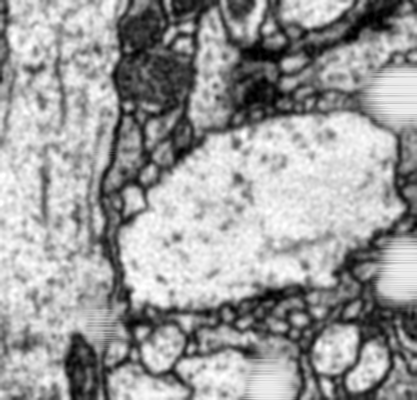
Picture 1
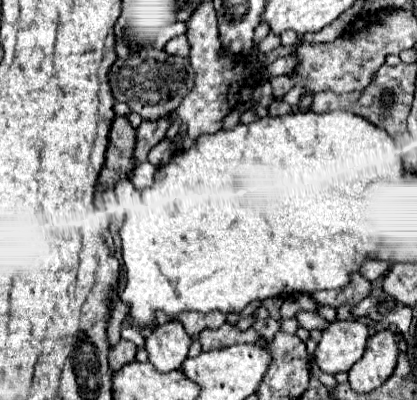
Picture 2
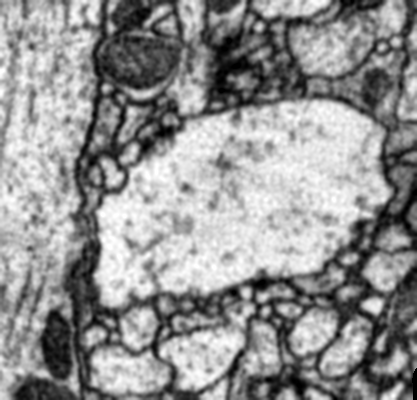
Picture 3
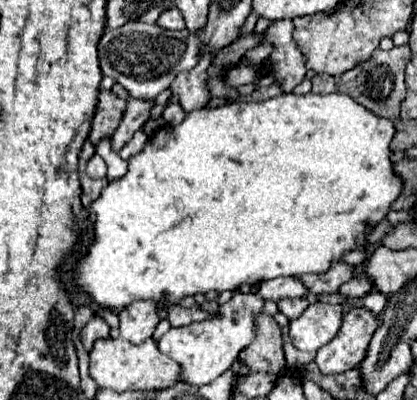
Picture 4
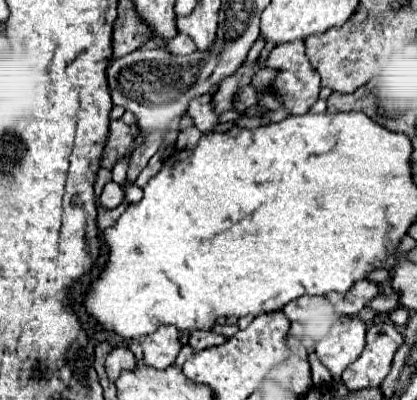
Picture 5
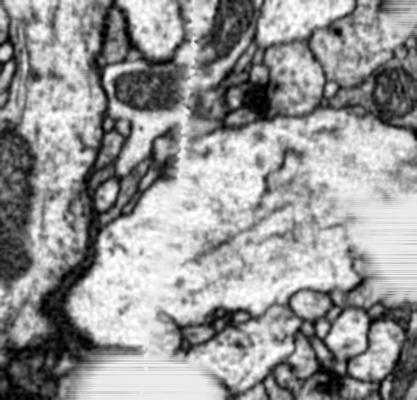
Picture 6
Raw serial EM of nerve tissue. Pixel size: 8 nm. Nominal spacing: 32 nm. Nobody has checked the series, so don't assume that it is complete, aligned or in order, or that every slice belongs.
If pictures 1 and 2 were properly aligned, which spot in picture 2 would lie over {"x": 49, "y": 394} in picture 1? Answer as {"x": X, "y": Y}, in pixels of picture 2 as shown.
{"x": 54, "y": 393}

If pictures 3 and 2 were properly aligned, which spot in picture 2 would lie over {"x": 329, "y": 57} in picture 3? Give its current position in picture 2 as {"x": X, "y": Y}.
{"x": 339, "y": 72}

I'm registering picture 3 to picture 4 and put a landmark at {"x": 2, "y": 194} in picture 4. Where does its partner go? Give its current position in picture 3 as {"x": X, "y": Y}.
{"x": 0, "y": 202}

